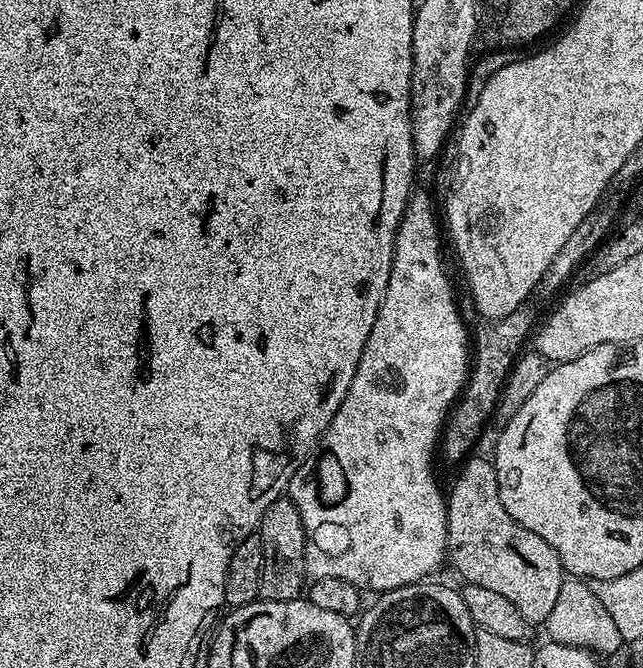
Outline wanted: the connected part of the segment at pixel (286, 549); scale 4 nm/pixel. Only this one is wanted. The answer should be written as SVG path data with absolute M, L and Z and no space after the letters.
M281 498L270 502L260 519L258 535L262 542L261 600L295 600L305 591L304 527L294 502Z

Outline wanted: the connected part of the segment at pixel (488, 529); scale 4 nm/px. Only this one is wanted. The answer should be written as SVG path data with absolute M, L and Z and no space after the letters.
M472 454L459 465L460 473L447 493L448 502L448 555L460 571L461 581L482 586L502 594L514 602L533 626L540 626L550 618L554 602L566 579L558 554L538 534L526 530L502 506L498 494L498 474L491 459Z

